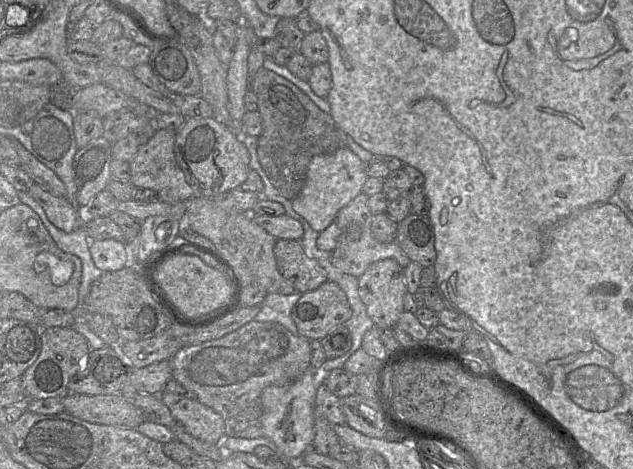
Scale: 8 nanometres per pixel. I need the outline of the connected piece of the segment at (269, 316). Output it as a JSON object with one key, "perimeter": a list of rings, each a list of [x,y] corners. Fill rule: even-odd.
{"perimeter":[[[268,293],[260,305],[260,311],[254,320],[258,322],[277,322],[285,326],[294,335],[299,335],[291,312],[302,293],[290,295]]]}

